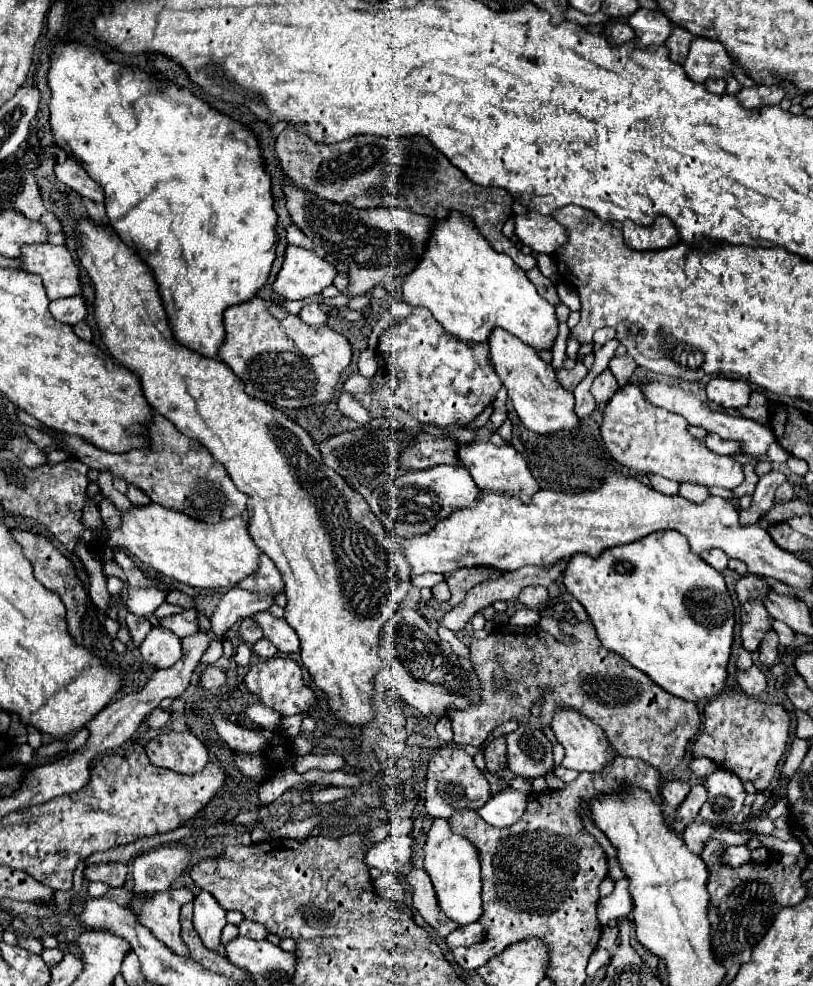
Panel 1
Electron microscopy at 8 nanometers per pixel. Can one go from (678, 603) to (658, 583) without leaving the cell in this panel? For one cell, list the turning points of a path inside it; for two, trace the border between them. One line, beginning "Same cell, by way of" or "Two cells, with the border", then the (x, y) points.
Same cell, by way of (667, 594)

